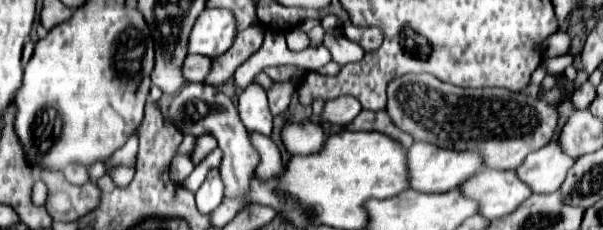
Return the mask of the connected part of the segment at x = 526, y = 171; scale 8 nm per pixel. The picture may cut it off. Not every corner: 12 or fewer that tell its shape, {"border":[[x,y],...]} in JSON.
{"border":[[550,142],[514,170],[532,194],[556,192],[576,160]]}

